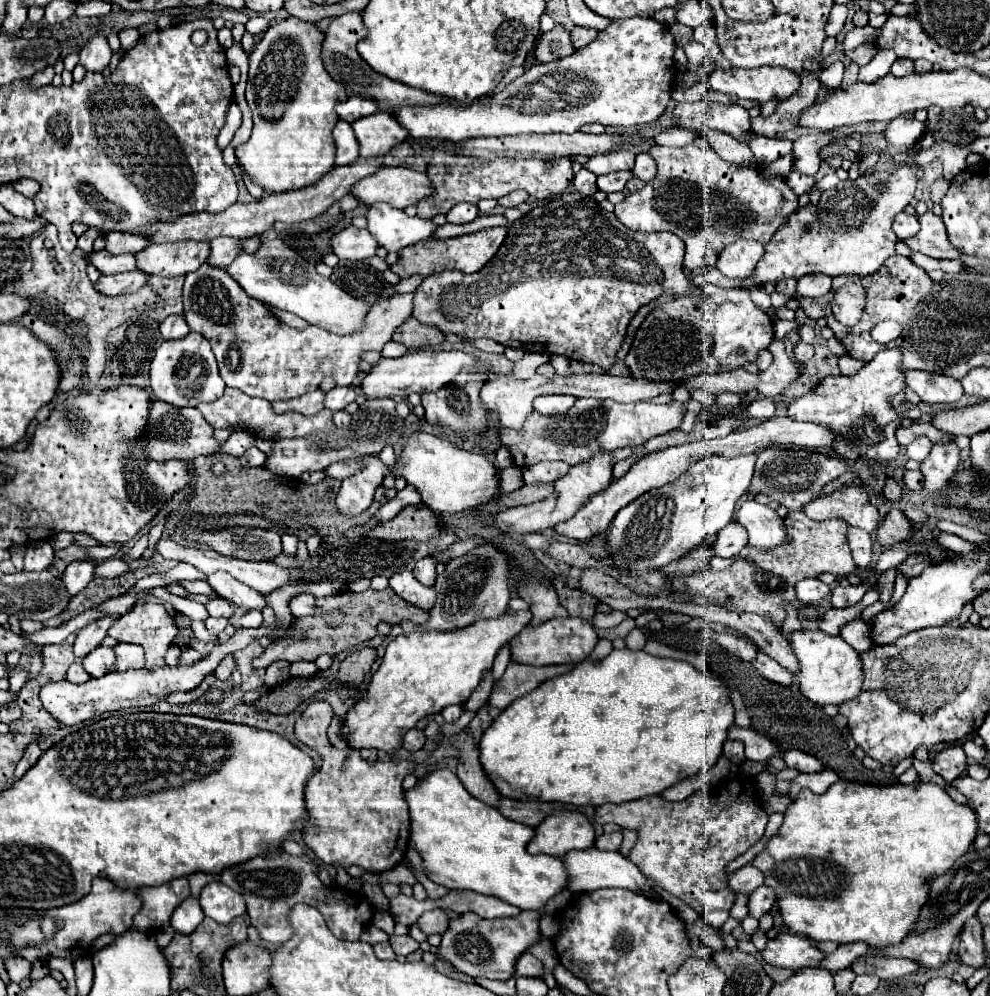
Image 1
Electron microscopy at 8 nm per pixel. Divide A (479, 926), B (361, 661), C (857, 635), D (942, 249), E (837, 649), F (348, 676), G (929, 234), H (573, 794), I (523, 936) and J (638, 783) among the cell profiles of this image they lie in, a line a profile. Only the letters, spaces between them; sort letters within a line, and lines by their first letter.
A I
B F
C
D G
E
H J

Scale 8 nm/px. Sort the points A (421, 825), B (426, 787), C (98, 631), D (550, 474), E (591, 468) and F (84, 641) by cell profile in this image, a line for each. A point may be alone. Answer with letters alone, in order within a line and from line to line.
A B
C F
D
E

